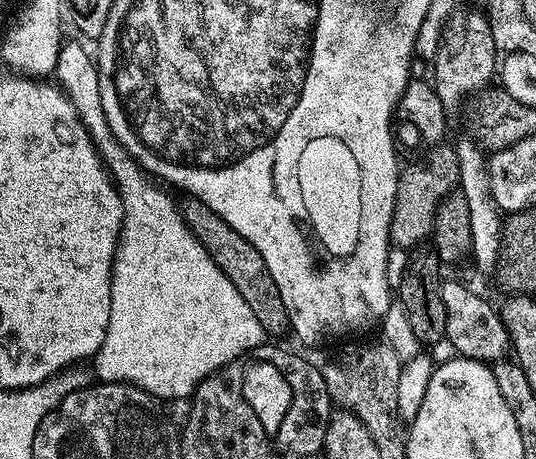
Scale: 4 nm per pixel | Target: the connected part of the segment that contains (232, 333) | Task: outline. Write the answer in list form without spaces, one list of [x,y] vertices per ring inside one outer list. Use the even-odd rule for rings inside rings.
[[[66,40],[57,56],[55,81],[71,107],[75,107],[75,115],[79,115],[79,123],[83,123],[93,140],[97,154],[101,156],[123,203],[121,238],[117,240],[117,253],[113,257],[111,315],[107,323],[107,335],[95,358],[97,373],[101,376],[98,378],[110,385],[133,385],[158,399],[192,398],[201,382],[218,369],[224,369],[236,357],[242,357],[259,347],[267,335],[263,327],[259,327],[259,319],[255,319],[243,295],[239,295],[221,268],[209,258],[209,252],[189,228],[179,205],[163,190],[149,185],[150,174],[138,165],[123,143],[115,139],[107,123],[107,115],[103,115],[103,95],[99,95],[99,75],[94,54],[90,50],[88,53],[79,42]]]

